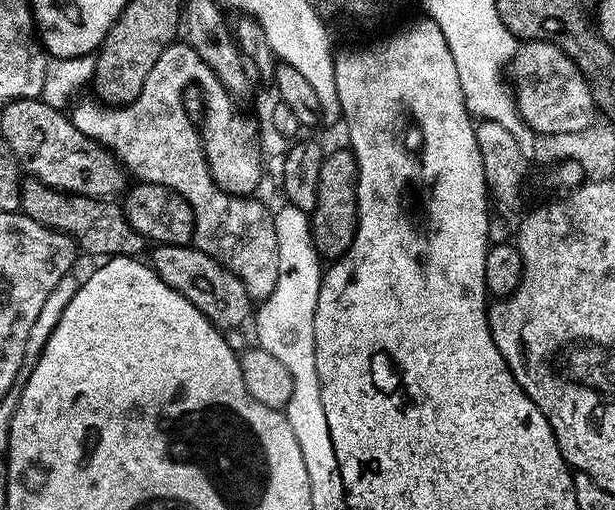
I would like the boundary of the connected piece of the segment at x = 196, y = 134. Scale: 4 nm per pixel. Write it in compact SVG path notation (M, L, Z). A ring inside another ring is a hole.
M184 42L170 44L169 56L173 56L173 60L177 60L177 64L189 64L193 68L167 68L167 84L163 82L161 96L157 90L157 116L147 116L145 140L129 138L125 130L119 130L121 128L121 126L117 126L119 118L103 115L103 110L99 110L102 101L97 98L81 101L78 99L72 105L73 125L79 130L83 130L83 134L87 134L87 138L108 148L120 160L130 177L137 176L133 178L146 184L167 186L171 190L183 194L183 198L187 198L187 202L195 214L195 230L191 244L203 251L204 254L210 255L215 262L221 264L231 274L235 274L236 278L239 278L239 282L243 282L251 300L260 302L268 298L271 290L275 290L275 282L279 282L279 242L275 239L273 212L267 205L260 204L253 196L232 196L230 192L224 192L215 182L215 178L211 178L211 170L207 166L198 125L193 124L191 118L187 118L187 110L183 110L183 90L188 84L193 83L193 72L205 72L205 64L201 63L199 54L192 46Z

